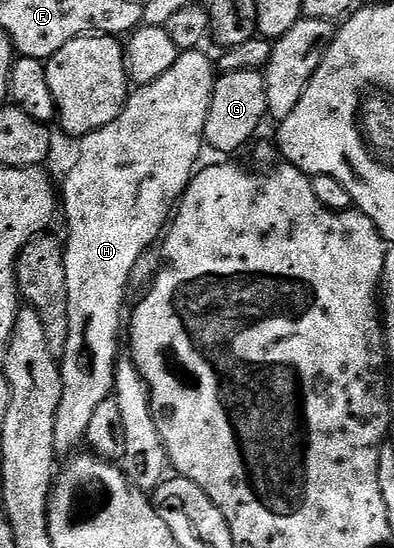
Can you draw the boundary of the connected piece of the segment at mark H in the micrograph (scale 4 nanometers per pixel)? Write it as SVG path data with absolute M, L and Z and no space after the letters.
M200 48L183 51L178 60L174 60L174 68L158 76L154 84L136 86L128 95L124 111L114 121L79 139L80 155L72 171L64 178L62 218L64 214L68 221L68 238L64 247L68 343L60 362L63 402L59 405L59 420L55 426L57 455L72 456L81 449L88 437L90 420L94 420L94 412L98 412L98 404L113 397L116 359L122 354L120 317L124 314L124 297L132 282L134 266L144 253L157 245L158 239L165 233L174 203L184 193L198 169L196 161L200 158L200 146L202 150L205 145L206 116L210 112L210 100L218 77L213 59L211 62L204 52Z

